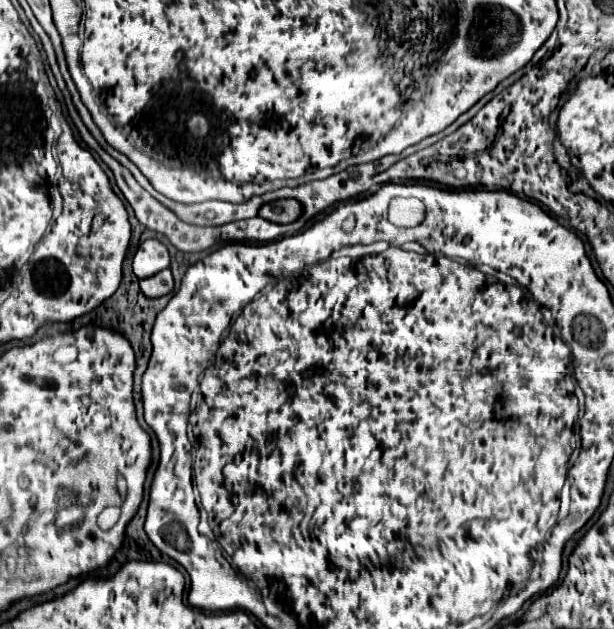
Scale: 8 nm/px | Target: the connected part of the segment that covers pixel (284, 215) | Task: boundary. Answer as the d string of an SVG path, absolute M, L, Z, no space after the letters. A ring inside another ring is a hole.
M280 199L272 201L260 207L258 217L272 221L272 223L292 223L300 215L300 203L292 199Z

